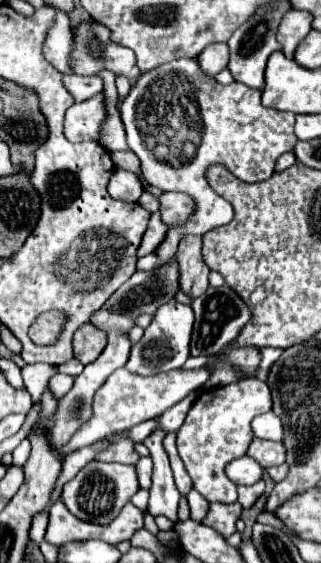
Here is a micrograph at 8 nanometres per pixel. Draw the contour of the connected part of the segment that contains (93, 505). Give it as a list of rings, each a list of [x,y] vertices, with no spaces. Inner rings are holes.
[[[91,460],[79,470],[79,474],[73,480],[65,484],[61,500],[69,508],[69,512],[75,514],[77,518],[95,524],[107,524],[121,512],[121,508],[129,502],[129,498],[137,490],[139,490],[139,480],[137,480],[135,464]]]

